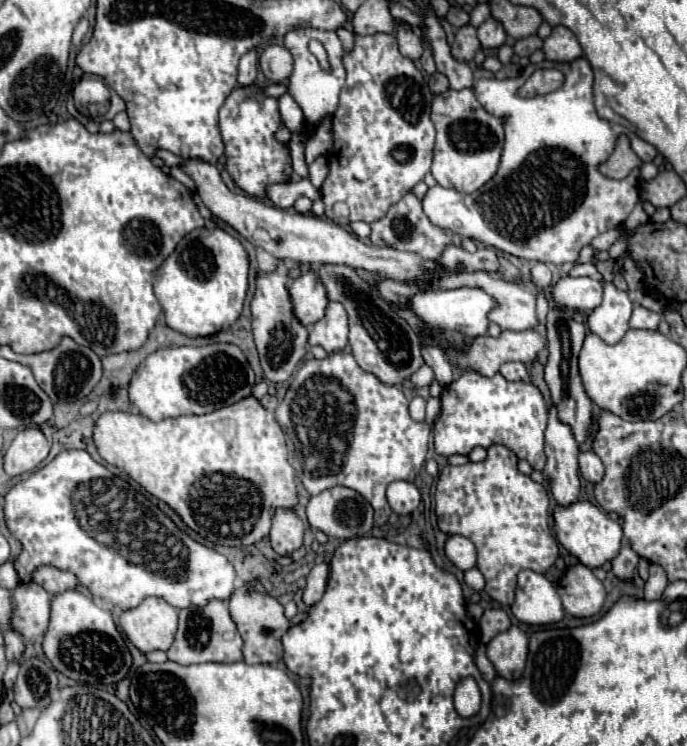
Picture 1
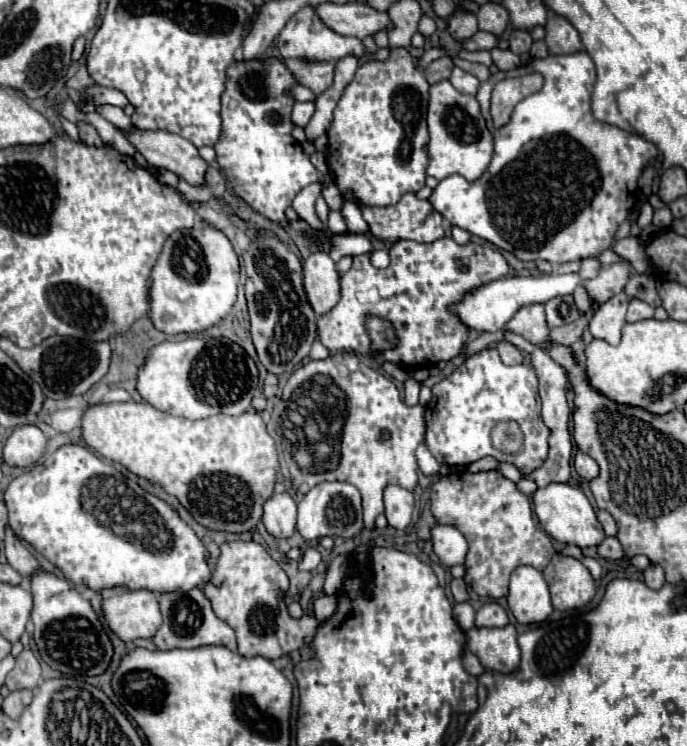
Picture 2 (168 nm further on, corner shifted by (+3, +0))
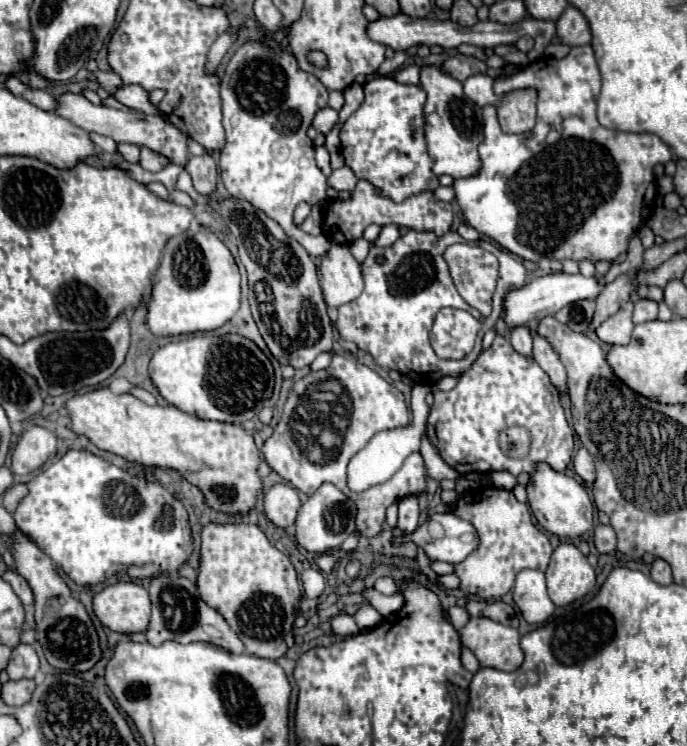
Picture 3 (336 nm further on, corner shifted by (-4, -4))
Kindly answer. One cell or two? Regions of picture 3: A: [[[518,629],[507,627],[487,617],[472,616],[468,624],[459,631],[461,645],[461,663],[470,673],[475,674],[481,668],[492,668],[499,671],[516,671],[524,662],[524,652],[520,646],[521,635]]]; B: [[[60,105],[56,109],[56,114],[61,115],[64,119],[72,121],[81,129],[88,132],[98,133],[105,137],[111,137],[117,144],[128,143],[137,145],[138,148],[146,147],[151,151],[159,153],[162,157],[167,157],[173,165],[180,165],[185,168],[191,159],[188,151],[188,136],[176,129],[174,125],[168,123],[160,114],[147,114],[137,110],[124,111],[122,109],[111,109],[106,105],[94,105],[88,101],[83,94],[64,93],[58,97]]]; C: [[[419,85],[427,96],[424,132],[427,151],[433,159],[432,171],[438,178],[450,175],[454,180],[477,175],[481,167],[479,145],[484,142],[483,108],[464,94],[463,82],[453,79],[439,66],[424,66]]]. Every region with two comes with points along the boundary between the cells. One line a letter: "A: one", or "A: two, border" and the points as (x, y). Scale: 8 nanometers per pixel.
A: two, border (463, 647), (465, 646), (473, 654), (481, 667)
B: one
C: one

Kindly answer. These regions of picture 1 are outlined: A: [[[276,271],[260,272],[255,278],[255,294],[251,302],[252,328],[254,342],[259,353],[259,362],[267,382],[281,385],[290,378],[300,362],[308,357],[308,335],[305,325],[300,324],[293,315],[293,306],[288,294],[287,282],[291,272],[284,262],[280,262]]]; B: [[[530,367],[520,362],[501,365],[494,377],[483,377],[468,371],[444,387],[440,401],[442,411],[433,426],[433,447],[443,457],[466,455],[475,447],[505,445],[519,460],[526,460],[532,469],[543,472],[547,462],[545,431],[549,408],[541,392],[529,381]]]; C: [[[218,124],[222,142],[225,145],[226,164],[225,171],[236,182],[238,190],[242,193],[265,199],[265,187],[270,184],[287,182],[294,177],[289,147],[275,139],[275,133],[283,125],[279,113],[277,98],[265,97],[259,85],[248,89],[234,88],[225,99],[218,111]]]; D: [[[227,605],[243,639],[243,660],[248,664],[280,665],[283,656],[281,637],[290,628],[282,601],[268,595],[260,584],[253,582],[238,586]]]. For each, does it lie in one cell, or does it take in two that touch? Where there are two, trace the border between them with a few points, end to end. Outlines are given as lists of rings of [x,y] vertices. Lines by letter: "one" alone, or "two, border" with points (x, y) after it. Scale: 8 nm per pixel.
A: one
B: two, border (499, 371), (507, 380), (528, 380)
C: one
D: one

